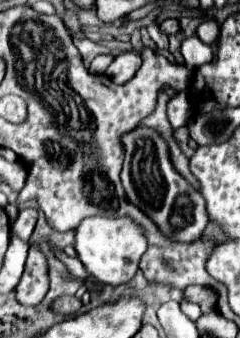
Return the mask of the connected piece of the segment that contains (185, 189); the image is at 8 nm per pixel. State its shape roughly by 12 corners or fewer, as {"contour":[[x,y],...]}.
{"contour":[[153,127],[121,137],[127,199],[163,235],[195,241],[205,199]]}

